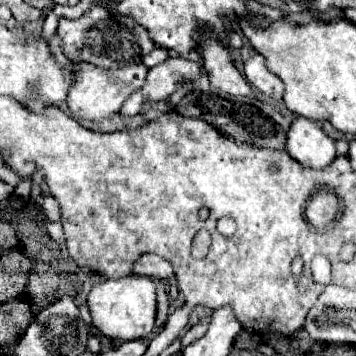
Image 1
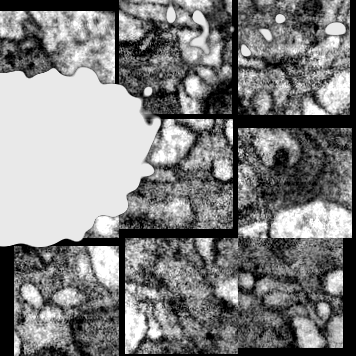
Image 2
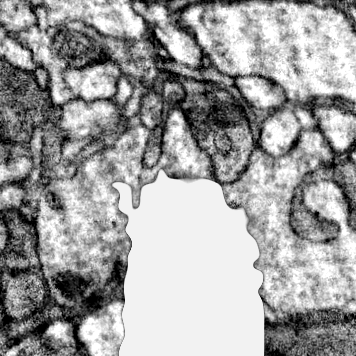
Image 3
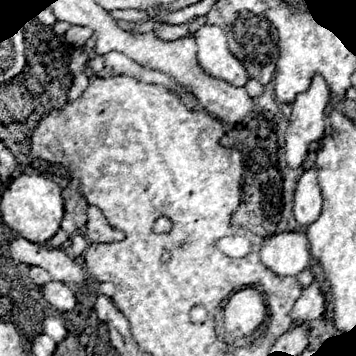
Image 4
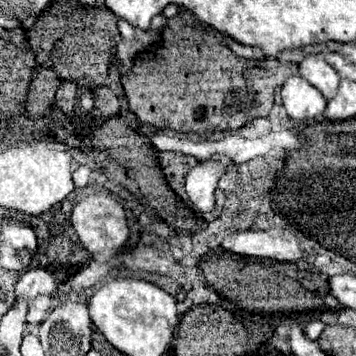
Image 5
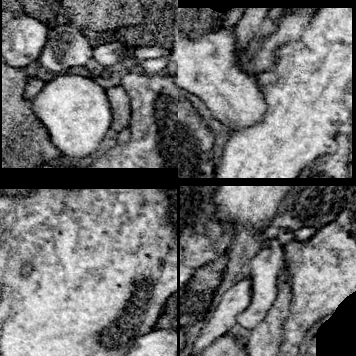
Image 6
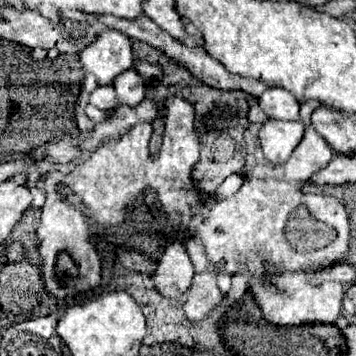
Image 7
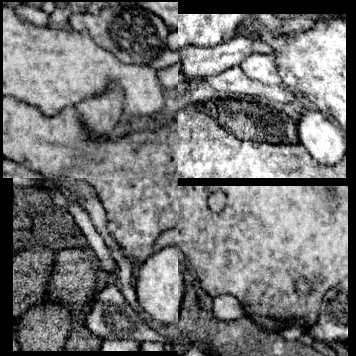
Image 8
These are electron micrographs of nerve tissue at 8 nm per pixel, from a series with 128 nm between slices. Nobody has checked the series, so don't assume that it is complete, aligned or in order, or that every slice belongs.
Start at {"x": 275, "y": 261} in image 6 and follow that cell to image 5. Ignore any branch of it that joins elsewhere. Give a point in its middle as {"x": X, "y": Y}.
{"x": 325, "y": 78}

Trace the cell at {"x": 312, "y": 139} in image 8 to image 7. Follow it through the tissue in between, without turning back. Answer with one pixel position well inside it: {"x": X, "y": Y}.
{"x": 278, "y": 139}

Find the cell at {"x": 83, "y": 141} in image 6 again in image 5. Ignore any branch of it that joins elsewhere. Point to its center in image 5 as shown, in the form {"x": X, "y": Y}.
{"x": 140, "y": 319}

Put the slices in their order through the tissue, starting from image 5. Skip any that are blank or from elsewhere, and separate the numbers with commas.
5, 2, 7, 3, 4, 1, 8, 6

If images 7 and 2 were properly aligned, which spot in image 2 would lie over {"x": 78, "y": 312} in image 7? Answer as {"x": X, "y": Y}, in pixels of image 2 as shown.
{"x": 294, "y": 212}

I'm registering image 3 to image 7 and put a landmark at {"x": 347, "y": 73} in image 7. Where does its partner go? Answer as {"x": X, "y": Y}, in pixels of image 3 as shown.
{"x": 339, "y": 57}

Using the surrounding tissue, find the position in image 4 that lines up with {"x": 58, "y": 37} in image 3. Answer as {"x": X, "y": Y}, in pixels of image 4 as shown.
{"x": 253, "y": 6}

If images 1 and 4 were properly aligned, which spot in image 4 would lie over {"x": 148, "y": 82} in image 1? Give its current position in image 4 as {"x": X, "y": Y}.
{"x": 238, "y": 97}

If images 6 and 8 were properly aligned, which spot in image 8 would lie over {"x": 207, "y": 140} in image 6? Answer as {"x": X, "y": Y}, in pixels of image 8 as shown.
{"x": 127, "y": 154}

